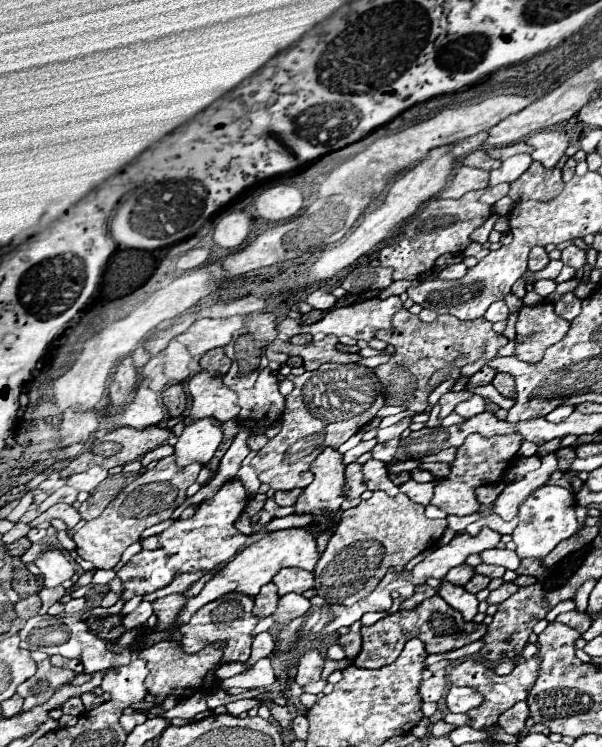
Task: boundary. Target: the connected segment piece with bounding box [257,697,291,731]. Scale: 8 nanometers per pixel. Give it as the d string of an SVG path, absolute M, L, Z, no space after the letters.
M269 697L257 699L257 703L259 703L259 705L267 705L269 711L271 711L271 715L275 717L275 721L277 721L285 731L289 731L289 725L291 725L291 713L289 713L287 707L281 707L281 705L273 703Z

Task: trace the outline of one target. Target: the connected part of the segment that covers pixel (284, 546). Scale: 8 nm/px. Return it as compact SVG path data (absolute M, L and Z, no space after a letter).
M305 527L273 531L273 533L265 535L265 537L261 537L259 541L255 541L253 545L245 547L237 557L233 557L229 563L225 563L223 569L219 569L211 581L205 583L203 591L197 597L187 599L183 609L177 615L175 625L169 631L175 631L179 625L185 625L197 609L201 609L203 605L207 605L211 601L221 599L227 593L243 593L243 595L255 597L259 593L259 589L265 583L269 583L273 579L273 575L277 575L283 567L298 567L299 569L305 569L305 571L313 571L315 563L319 561L319 557L321 557L321 553L317 549L313 531L309 531Z

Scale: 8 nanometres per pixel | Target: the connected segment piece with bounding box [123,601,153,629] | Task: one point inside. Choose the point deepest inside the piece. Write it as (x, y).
(145, 610)

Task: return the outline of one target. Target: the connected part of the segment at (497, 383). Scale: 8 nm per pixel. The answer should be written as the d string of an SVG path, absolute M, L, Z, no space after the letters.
M497 373L491 381L491 385L505 397L515 397L515 379L507 373Z

